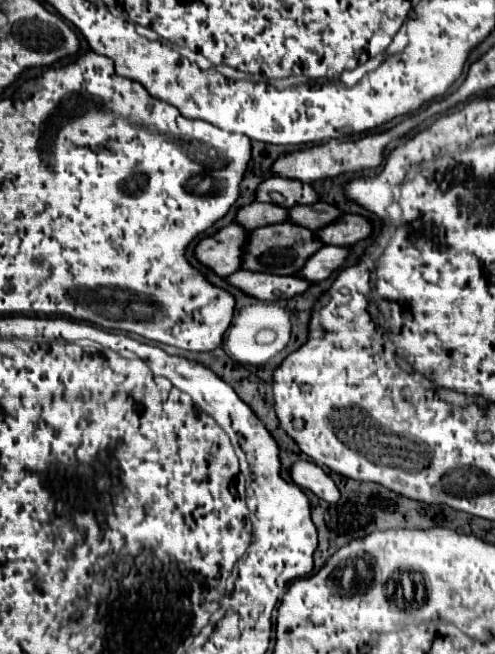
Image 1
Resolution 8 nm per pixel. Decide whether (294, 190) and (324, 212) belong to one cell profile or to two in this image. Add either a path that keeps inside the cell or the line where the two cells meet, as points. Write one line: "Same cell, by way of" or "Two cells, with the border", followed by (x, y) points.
Two cells, with the border (287, 210), (291, 209), (292, 207), (295, 207), (296, 205), (309, 205), (312, 203), (317, 203), (319, 200)

